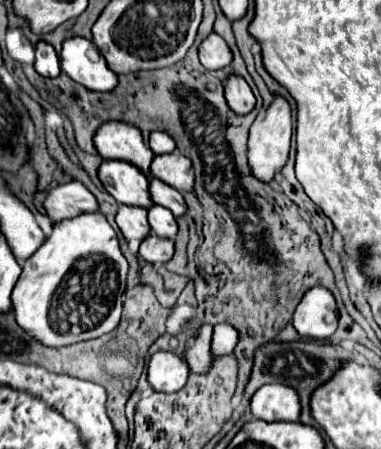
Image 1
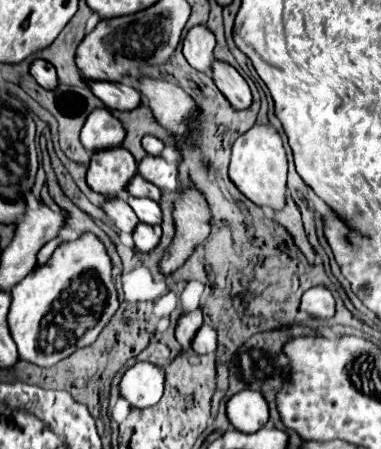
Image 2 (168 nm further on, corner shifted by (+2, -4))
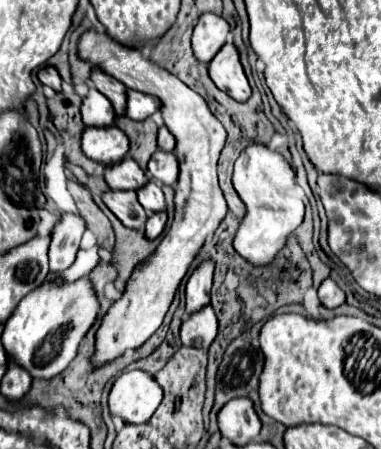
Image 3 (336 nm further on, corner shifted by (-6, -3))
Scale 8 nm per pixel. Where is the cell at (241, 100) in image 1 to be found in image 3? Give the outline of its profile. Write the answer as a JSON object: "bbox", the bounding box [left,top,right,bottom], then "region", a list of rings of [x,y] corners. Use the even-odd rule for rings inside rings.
{"bbox":[210,42,250,102],"region":[[[226,42],[222,50],[210,62],[210,78],[212,82],[232,96],[238,102],[246,102],[250,98],[250,84],[240,64],[240,54],[234,42]]]}

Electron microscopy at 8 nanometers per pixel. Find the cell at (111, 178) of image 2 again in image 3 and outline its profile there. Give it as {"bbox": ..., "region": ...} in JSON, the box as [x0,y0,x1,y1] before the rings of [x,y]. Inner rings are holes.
{"bbox":[82,126,128,166],"region":[[[86,126],[82,134],[82,150],[88,158],[100,162],[102,166],[112,166],[126,156],[128,138],[116,126]]]}

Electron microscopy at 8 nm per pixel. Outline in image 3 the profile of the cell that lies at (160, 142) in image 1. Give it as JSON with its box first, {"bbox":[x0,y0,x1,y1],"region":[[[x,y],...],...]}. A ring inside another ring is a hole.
{"bbox":[158,126,176,152],"region":[[[162,126],[162,128],[158,130],[158,148],[160,148],[160,150],[166,150],[166,152],[172,152],[174,146],[176,146],[176,140],[174,140],[172,132],[168,132],[168,128]]]}

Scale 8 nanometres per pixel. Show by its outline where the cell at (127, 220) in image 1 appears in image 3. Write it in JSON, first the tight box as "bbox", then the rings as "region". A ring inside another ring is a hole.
{"bbox":[102,190,148,228],"region":[[[106,190],[102,194],[102,202],[122,220],[128,228],[144,228],[148,214],[140,206],[136,192],[118,192],[118,190]]]}

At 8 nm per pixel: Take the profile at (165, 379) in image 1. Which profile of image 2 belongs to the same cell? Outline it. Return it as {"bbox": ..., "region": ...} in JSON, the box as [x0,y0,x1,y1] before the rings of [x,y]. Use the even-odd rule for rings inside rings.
{"bbox":[120,361,164,407],"region":[[[138,361],[124,373],[120,393],[132,407],[152,407],[164,395],[164,371],[150,361]]]}

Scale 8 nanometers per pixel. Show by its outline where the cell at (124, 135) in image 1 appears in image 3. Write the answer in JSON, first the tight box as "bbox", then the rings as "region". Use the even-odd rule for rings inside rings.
{"bbox":[80,90,114,126],"region":[[[88,90],[88,94],[82,98],[80,112],[86,126],[112,126],[114,124],[112,104],[98,90]]]}

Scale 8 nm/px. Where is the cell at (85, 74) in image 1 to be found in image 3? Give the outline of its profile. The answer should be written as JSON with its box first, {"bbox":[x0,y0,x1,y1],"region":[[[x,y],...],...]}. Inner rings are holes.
{"bbox":[126,90,160,120],"region":[[[128,90],[128,108],[126,108],[128,118],[146,120],[158,110],[160,110],[160,100],[156,96],[136,92],[136,90]]]}

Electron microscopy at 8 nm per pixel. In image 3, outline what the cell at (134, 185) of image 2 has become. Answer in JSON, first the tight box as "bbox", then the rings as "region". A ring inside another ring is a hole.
{"bbox":[104,156,148,190],"region":[[[130,156],[120,160],[116,166],[106,166],[104,180],[112,190],[138,190],[148,182],[144,170]]]}

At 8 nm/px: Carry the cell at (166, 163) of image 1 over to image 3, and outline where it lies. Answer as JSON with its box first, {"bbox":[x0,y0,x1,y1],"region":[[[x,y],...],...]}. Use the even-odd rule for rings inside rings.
{"bbox":[148,150,178,186],"region":[[[158,150],[150,162],[148,162],[148,174],[152,172],[152,178],[160,180],[162,184],[174,186],[178,178],[178,158],[174,152]]]}

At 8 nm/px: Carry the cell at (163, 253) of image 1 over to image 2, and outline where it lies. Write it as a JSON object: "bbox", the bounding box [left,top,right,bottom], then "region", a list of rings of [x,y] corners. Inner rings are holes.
{"bbox":[132,223,162,253],"region":[[[140,223],[140,225],[134,229],[132,235],[134,235],[136,251],[140,251],[140,253],[148,253],[148,251],[152,251],[154,247],[158,247],[160,237],[162,237],[162,229],[160,229],[160,227],[146,225],[146,223]]]}

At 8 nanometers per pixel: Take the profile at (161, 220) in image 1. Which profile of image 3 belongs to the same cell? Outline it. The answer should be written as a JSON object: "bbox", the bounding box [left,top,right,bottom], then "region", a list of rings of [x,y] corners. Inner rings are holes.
{"bbox":[138,178,166,212],"region":[[[150,178],[146,182],[146,186],[142,186],[138,190],[138,200],[140,200],[140,204],[144,206],[146,212],[160,212],[160,210],[166,208],[162,188],[158,186],[158,182],[154,178]]]}

